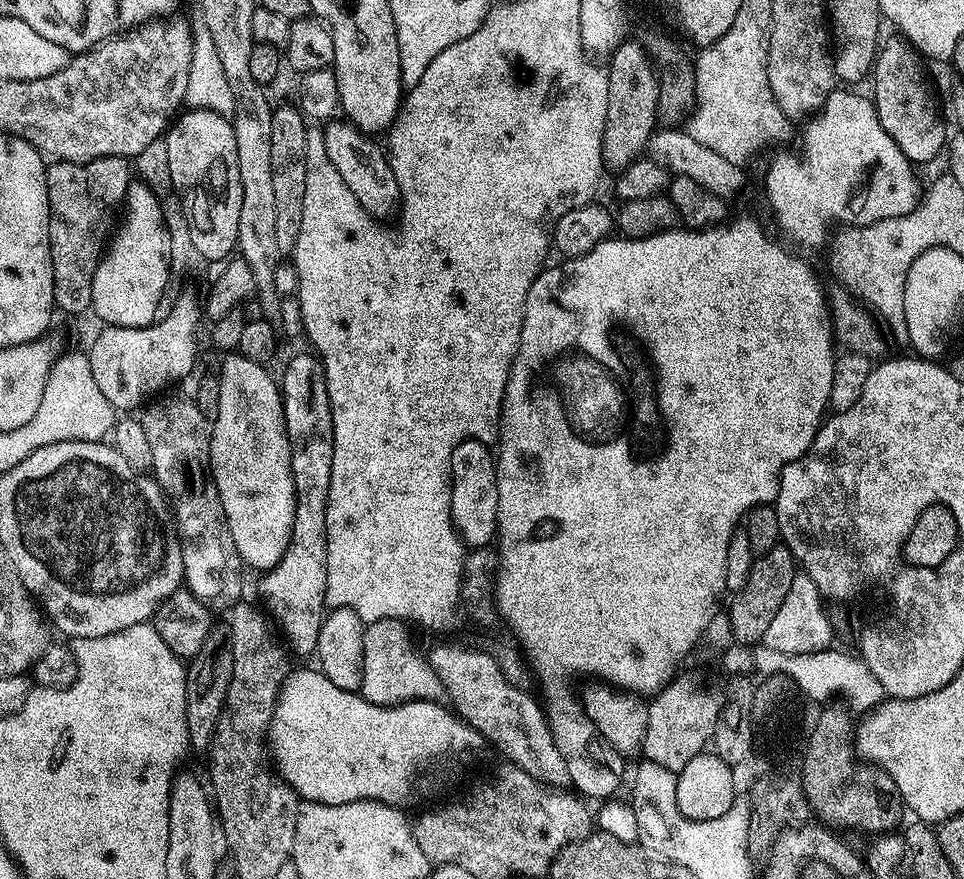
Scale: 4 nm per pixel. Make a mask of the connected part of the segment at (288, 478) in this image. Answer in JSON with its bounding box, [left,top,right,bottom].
[209,350,296,569]

